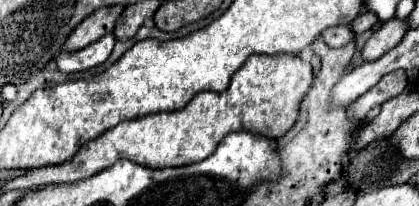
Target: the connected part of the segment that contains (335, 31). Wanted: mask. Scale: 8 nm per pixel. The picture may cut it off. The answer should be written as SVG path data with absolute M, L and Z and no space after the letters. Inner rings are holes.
M330 27L322 33L322 39L330 45L330 47L342 47L346 43L350 43L356 35L350 31L350 27Z

